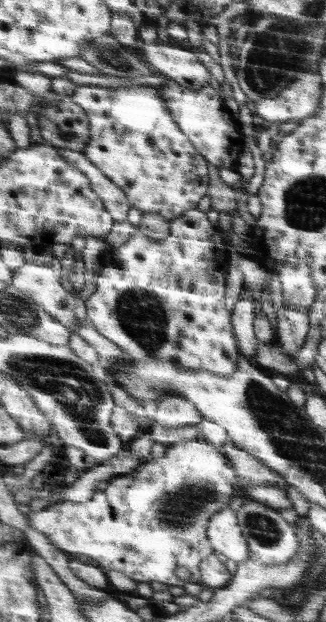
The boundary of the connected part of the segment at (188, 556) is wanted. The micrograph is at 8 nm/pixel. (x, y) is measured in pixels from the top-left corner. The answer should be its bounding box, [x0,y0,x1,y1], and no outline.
[28,439,241,586]

